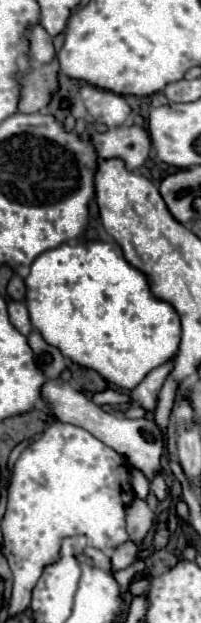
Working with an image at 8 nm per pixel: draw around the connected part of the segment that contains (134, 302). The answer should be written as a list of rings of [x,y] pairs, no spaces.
[[[85,241],[85,243],[63,243],[55,249],[47,249],[31,265],[25,277],[27,285],[27,309],[33,327],[43,339],[57,347],[65,357],[81,367],[95,369],[103,379],[123,389],[135,389],[145,375],[167,363],[177,355],[181,339],[181,323],[175,309],[153,297],[147,277],[131,267],[117,243]]]

